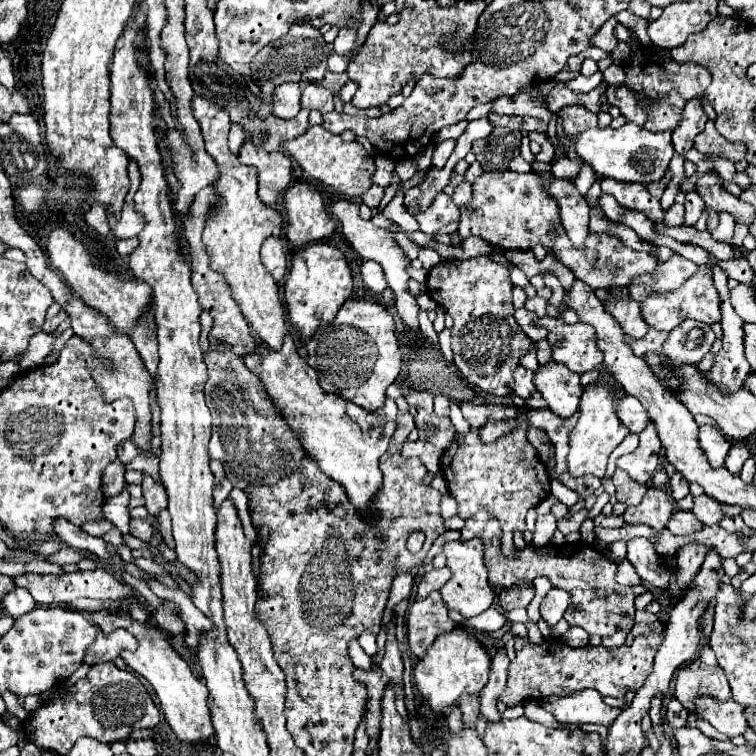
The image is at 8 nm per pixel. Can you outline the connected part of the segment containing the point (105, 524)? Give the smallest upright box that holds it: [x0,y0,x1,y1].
[81,521,115,537]

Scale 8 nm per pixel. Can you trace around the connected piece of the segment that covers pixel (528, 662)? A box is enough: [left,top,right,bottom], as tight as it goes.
[500,633,662,707]

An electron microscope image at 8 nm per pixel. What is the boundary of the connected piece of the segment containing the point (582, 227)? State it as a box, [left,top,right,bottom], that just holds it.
[544,179,588,249]

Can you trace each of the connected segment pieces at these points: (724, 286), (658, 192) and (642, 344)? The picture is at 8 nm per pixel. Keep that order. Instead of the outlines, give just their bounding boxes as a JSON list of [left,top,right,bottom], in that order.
[[708,263,750,391],[646,168,672,199],[626,328,669,357]]

